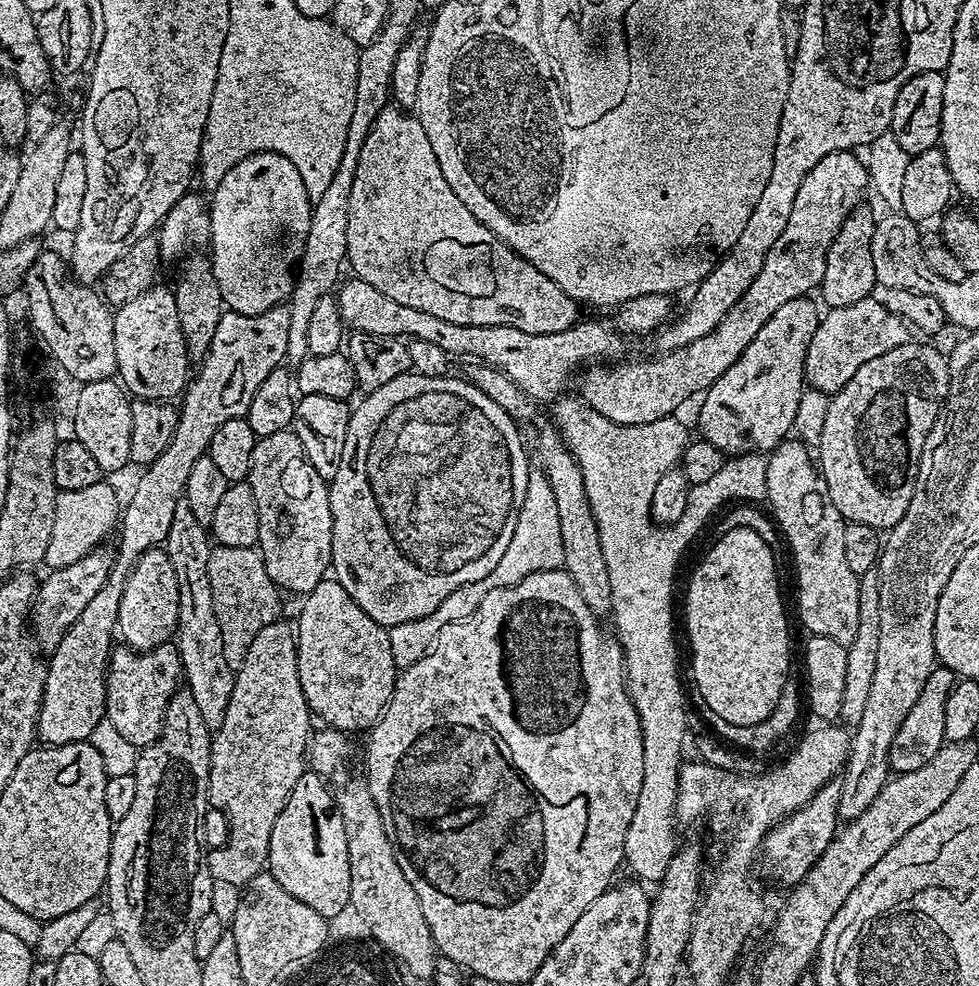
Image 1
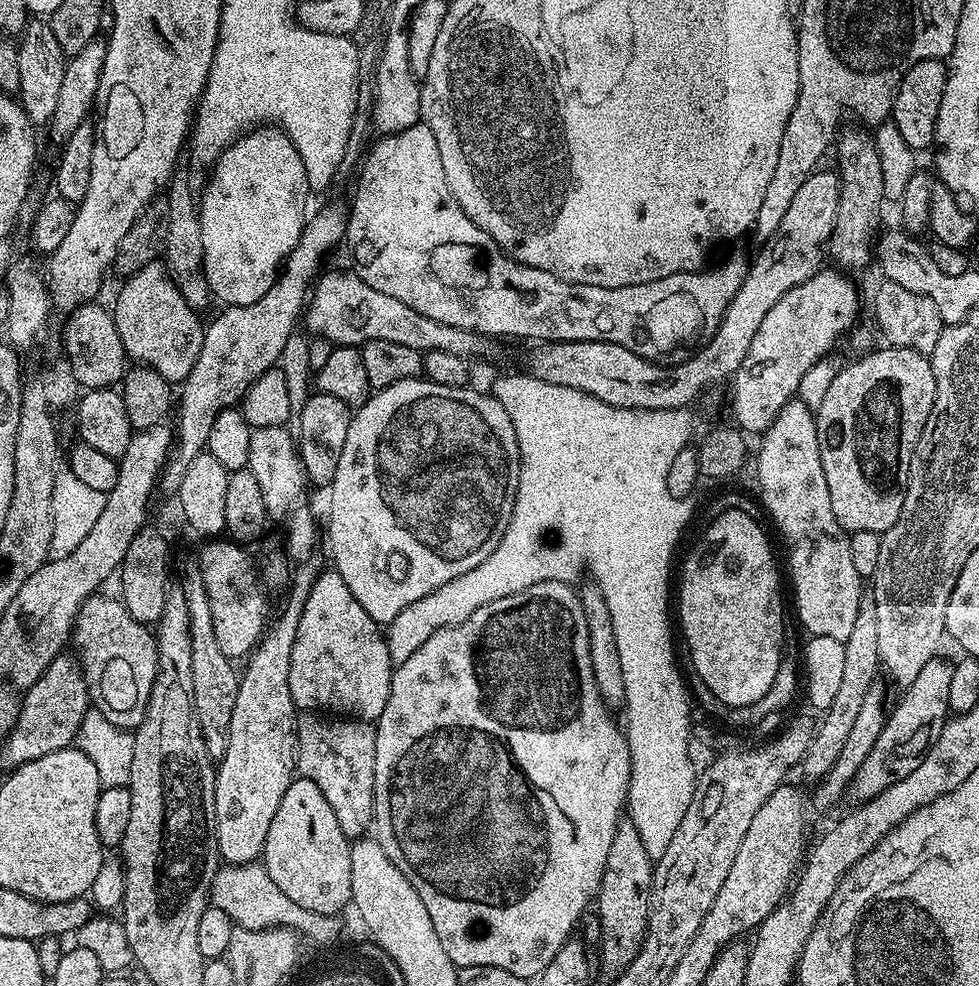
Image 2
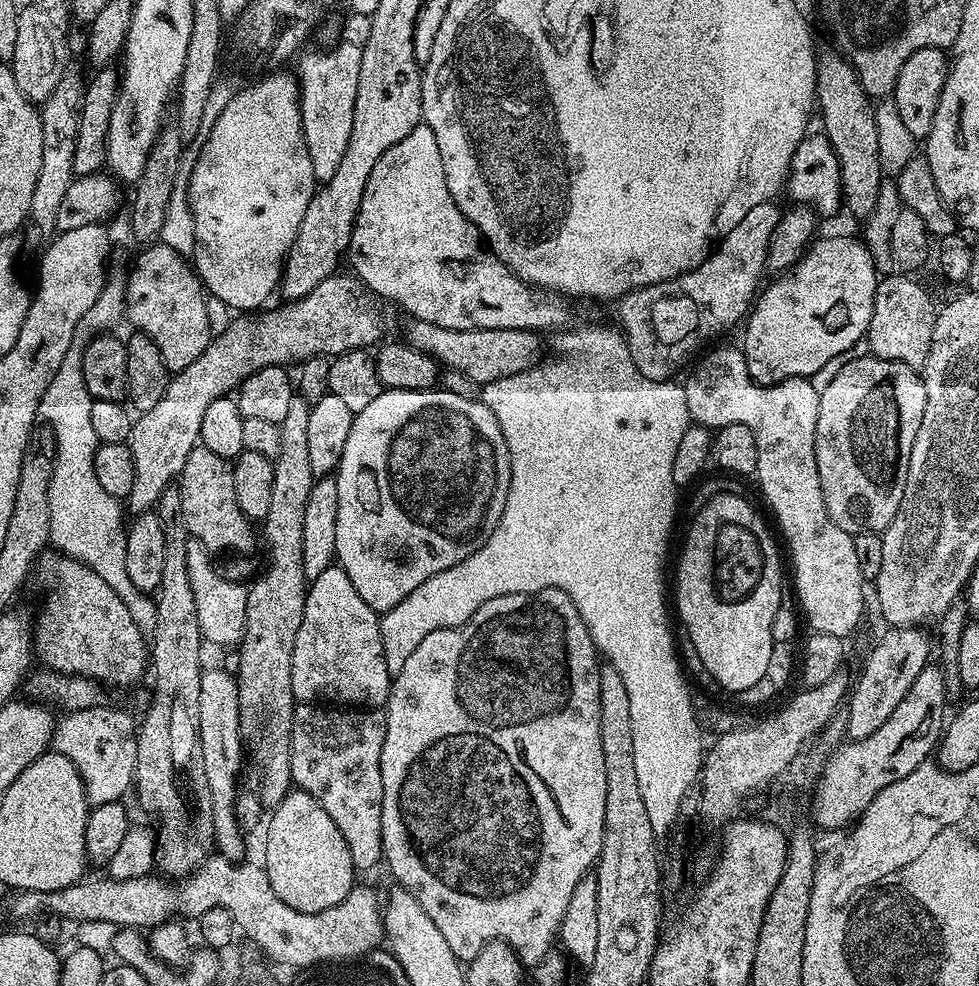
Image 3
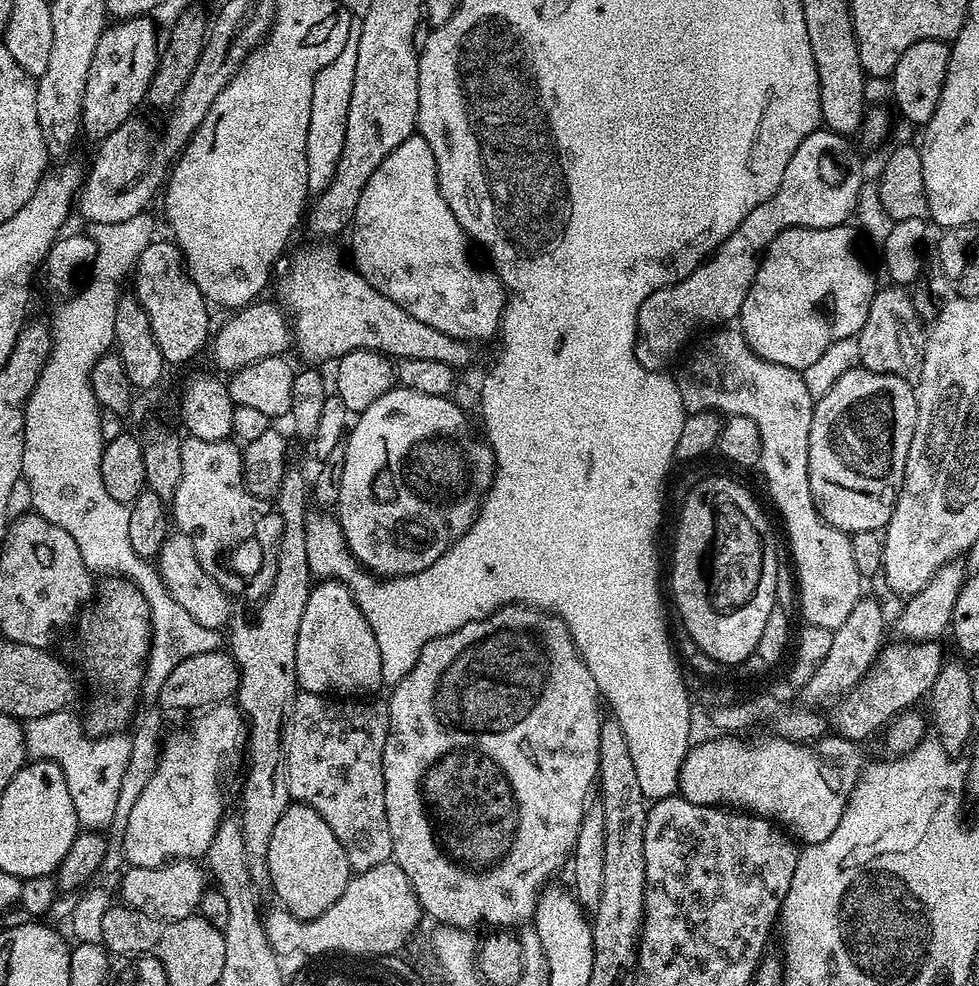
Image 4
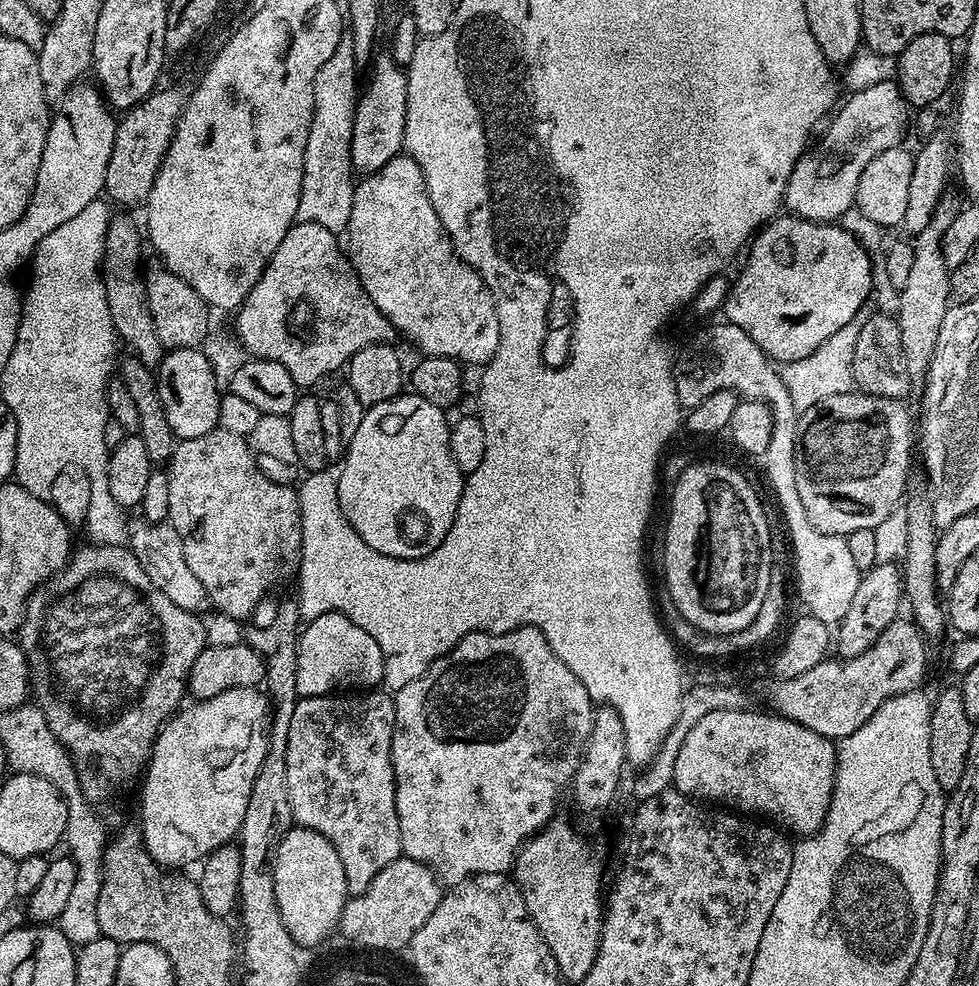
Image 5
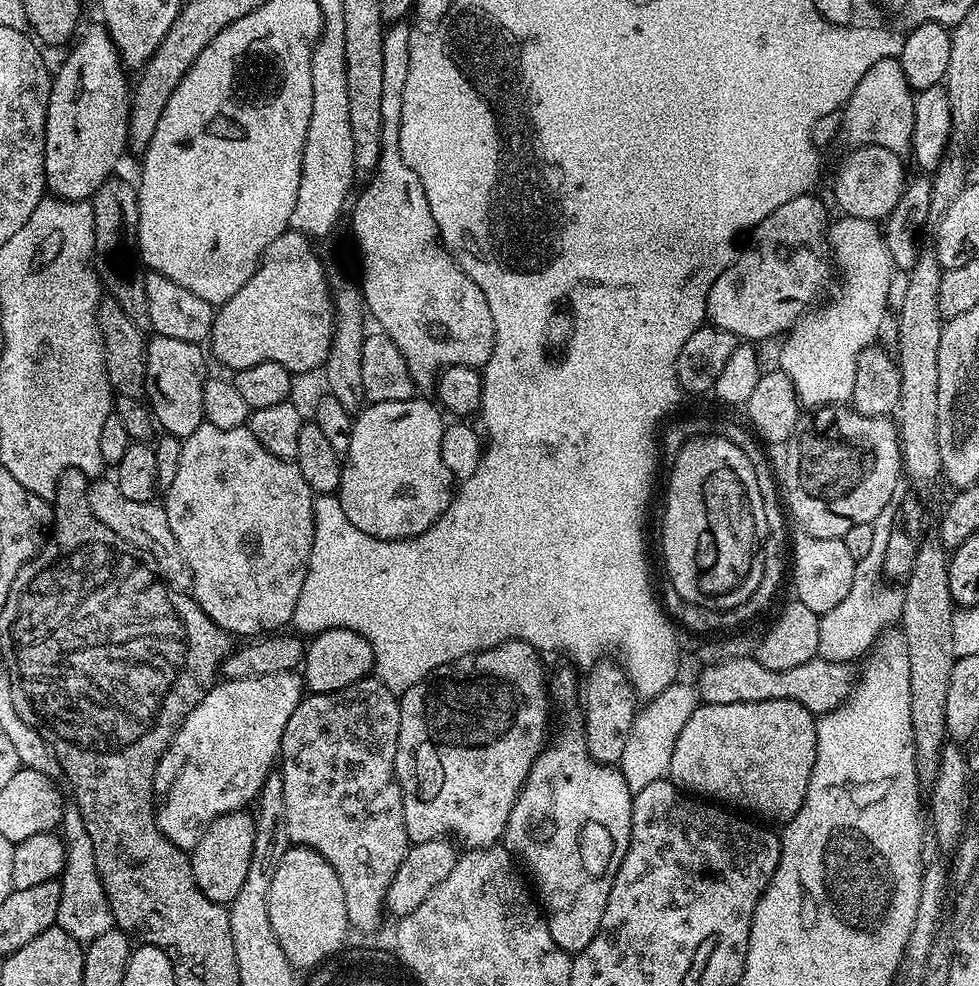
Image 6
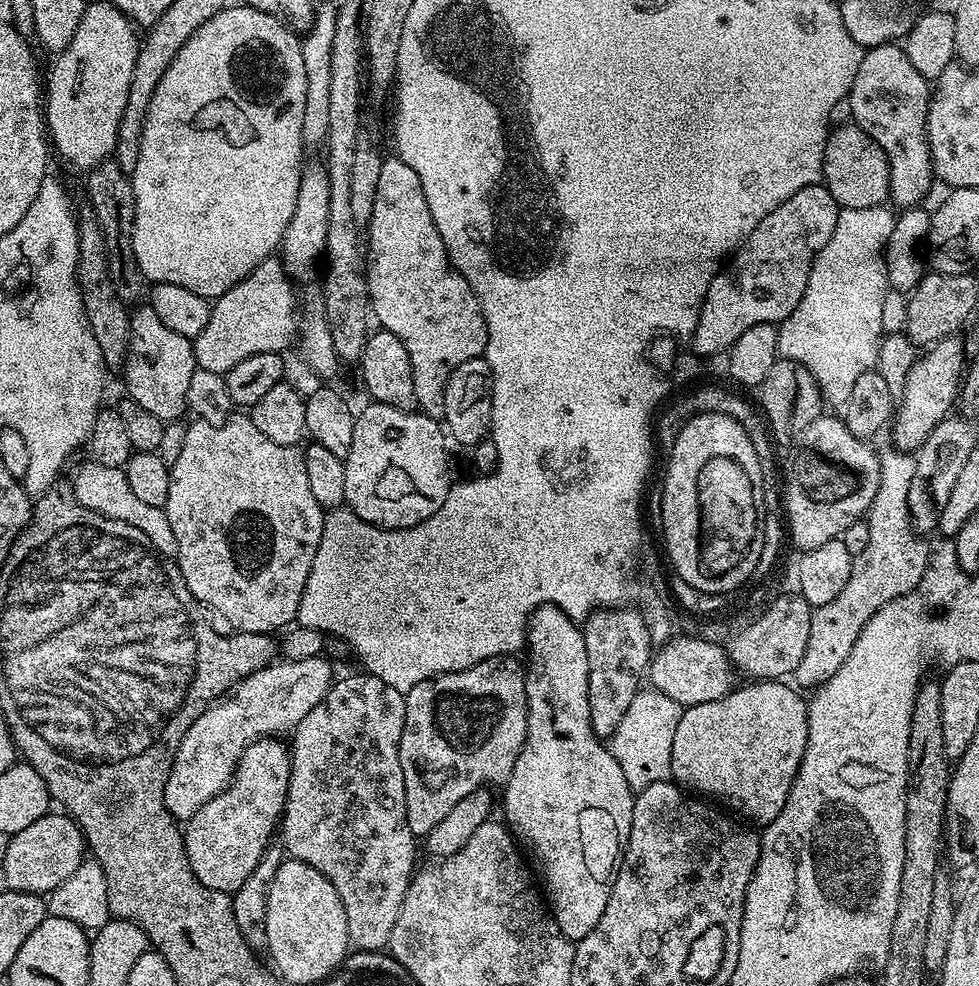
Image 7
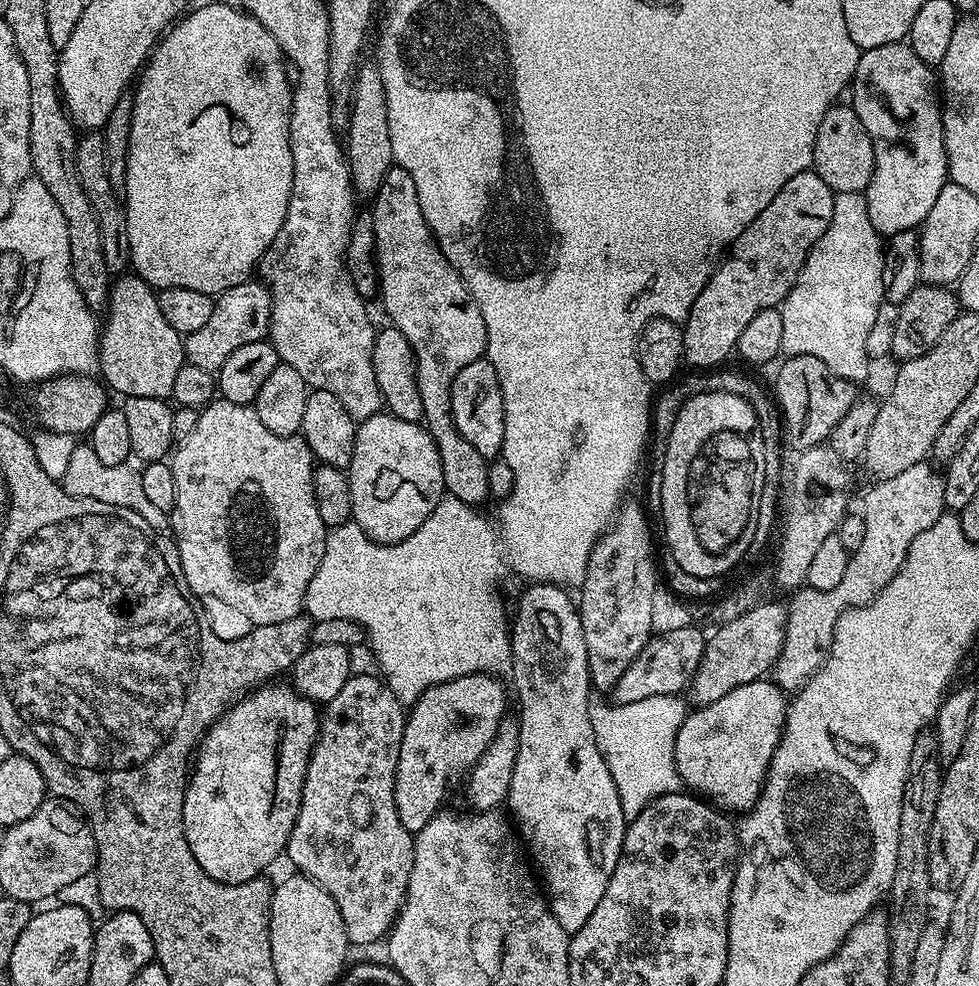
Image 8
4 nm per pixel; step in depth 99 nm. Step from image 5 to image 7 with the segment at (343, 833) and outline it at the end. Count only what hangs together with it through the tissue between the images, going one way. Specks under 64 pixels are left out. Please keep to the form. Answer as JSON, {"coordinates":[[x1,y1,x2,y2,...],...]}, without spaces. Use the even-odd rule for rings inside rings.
{"coordinates":[[367,674,359,675,344,676,341,680,339,677,326,694,326,698,322,698,322,702,318,702,318,706,314,706,314,710,310,710,306,718,299,720,291,733,292,769,286,790,284,814,278,825,278,836,285,853,291,859,306,862,306,866,314,866,314,870,318,870,318,874,326,874,326,878,330,878,330,886,338,890,338,898,342,898,342,910,346,910,349,945,362,952,380,952,388,947,390,930,394,930,394,922,398,922,398,910,402,910,402,898,406,898,406,890,412,885,412,877,418,868,418,863,416,864,418,837,410,830,410,822,406,822,406,786,402,782,400,765,400,739,402,726,406,722,405,693,394,690,394,686,386,686,382,678,374,678]]}

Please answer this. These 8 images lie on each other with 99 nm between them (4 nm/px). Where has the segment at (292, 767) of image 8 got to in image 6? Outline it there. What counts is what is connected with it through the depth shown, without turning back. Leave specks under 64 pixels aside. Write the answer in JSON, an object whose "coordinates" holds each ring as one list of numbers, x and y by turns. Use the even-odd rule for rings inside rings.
{"coordinates":[[241,810,220,816,201,833,196,847,190,852,190,859,192,861,194,882,198,882,198,890,202,890,202,894,206,894,206,898,210,898,210,902,227,906,238,895,242,882,246,882,246,870,250,870,250,858,254,854,255,829,256,821,253,813,248,810]]}

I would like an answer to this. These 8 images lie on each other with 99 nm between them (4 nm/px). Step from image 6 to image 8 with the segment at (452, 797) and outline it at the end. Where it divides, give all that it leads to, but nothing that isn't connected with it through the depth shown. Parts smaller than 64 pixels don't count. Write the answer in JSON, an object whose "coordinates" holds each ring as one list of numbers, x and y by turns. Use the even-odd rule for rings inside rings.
{"coordinates":[[479,672,478,674,470,674,469,676,459,676,453,680,447,680,441,684,434,684,427,688,425,692,416,699,416,703,411,705,410,711,407,713,404,721,404,733,402,734,402,742,400,743,400,753,398,754,398,766,396,767,396,781,394,782,394,802,398,810,398,818,402,818,402,826,406,826,406,830,410,833,418,833,422,830,422,826,426,826,426,822,433,820,437,812,445,807,444,799,448,796,448,787,452,784,452,779,463,773,469,766,475,764,478,757,486,750,486,746,490,746,490,742,494,742,494,734,498,734,498,726,503,723,508,713,508,696,510,700,510,692,504,689,505,681,499,676,489,676,487,672]]}

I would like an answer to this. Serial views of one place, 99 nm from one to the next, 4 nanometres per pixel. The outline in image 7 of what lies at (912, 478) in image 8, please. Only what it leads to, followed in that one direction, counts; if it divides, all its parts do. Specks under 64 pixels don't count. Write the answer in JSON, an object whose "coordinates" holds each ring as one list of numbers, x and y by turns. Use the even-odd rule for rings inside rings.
{"coordinates":[[896,450,893,453,888,458,884,456,880,459,880,485,866,513,870,538,862,554,853,559,846,587,842,589,842,594,838,594,838,598,834,598,834,602,826,602,826,606,813,611,806,652,802,654,802,662,798,662,794,673,795,683,801,689,815,690,834,678,834,674,838,674,838,666,850,658,850,650,858,640,862,626,866,626,866,622,870,622,870,618,874,618,874,614,878,614,886,602,913,592,928,569,930,548,913,531,908,509,915,462,905,451]]}

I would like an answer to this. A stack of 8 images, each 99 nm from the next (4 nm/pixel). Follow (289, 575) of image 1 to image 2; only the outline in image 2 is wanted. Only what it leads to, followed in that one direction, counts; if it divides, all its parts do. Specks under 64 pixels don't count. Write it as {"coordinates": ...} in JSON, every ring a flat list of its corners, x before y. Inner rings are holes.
{"coordinates":[[266,426,253,428,250,434,250,454,248,455,249,472,258,478,262,489,262,500,271,519,276,519,285,528,284,536,288,539,286,552,293,561,303,562,313,555,316,544,316,516,308,509,308,476,304,473,304,463,300,457,298,440,288,433,284,426]]}

